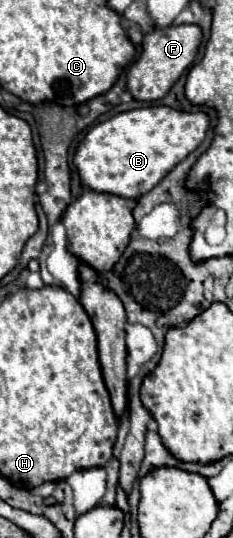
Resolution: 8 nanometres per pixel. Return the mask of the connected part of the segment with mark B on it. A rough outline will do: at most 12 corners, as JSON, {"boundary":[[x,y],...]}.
{"boundary":[[166,105],[98,123],[74,165],[86,187],[140,197],[206,137]]}

